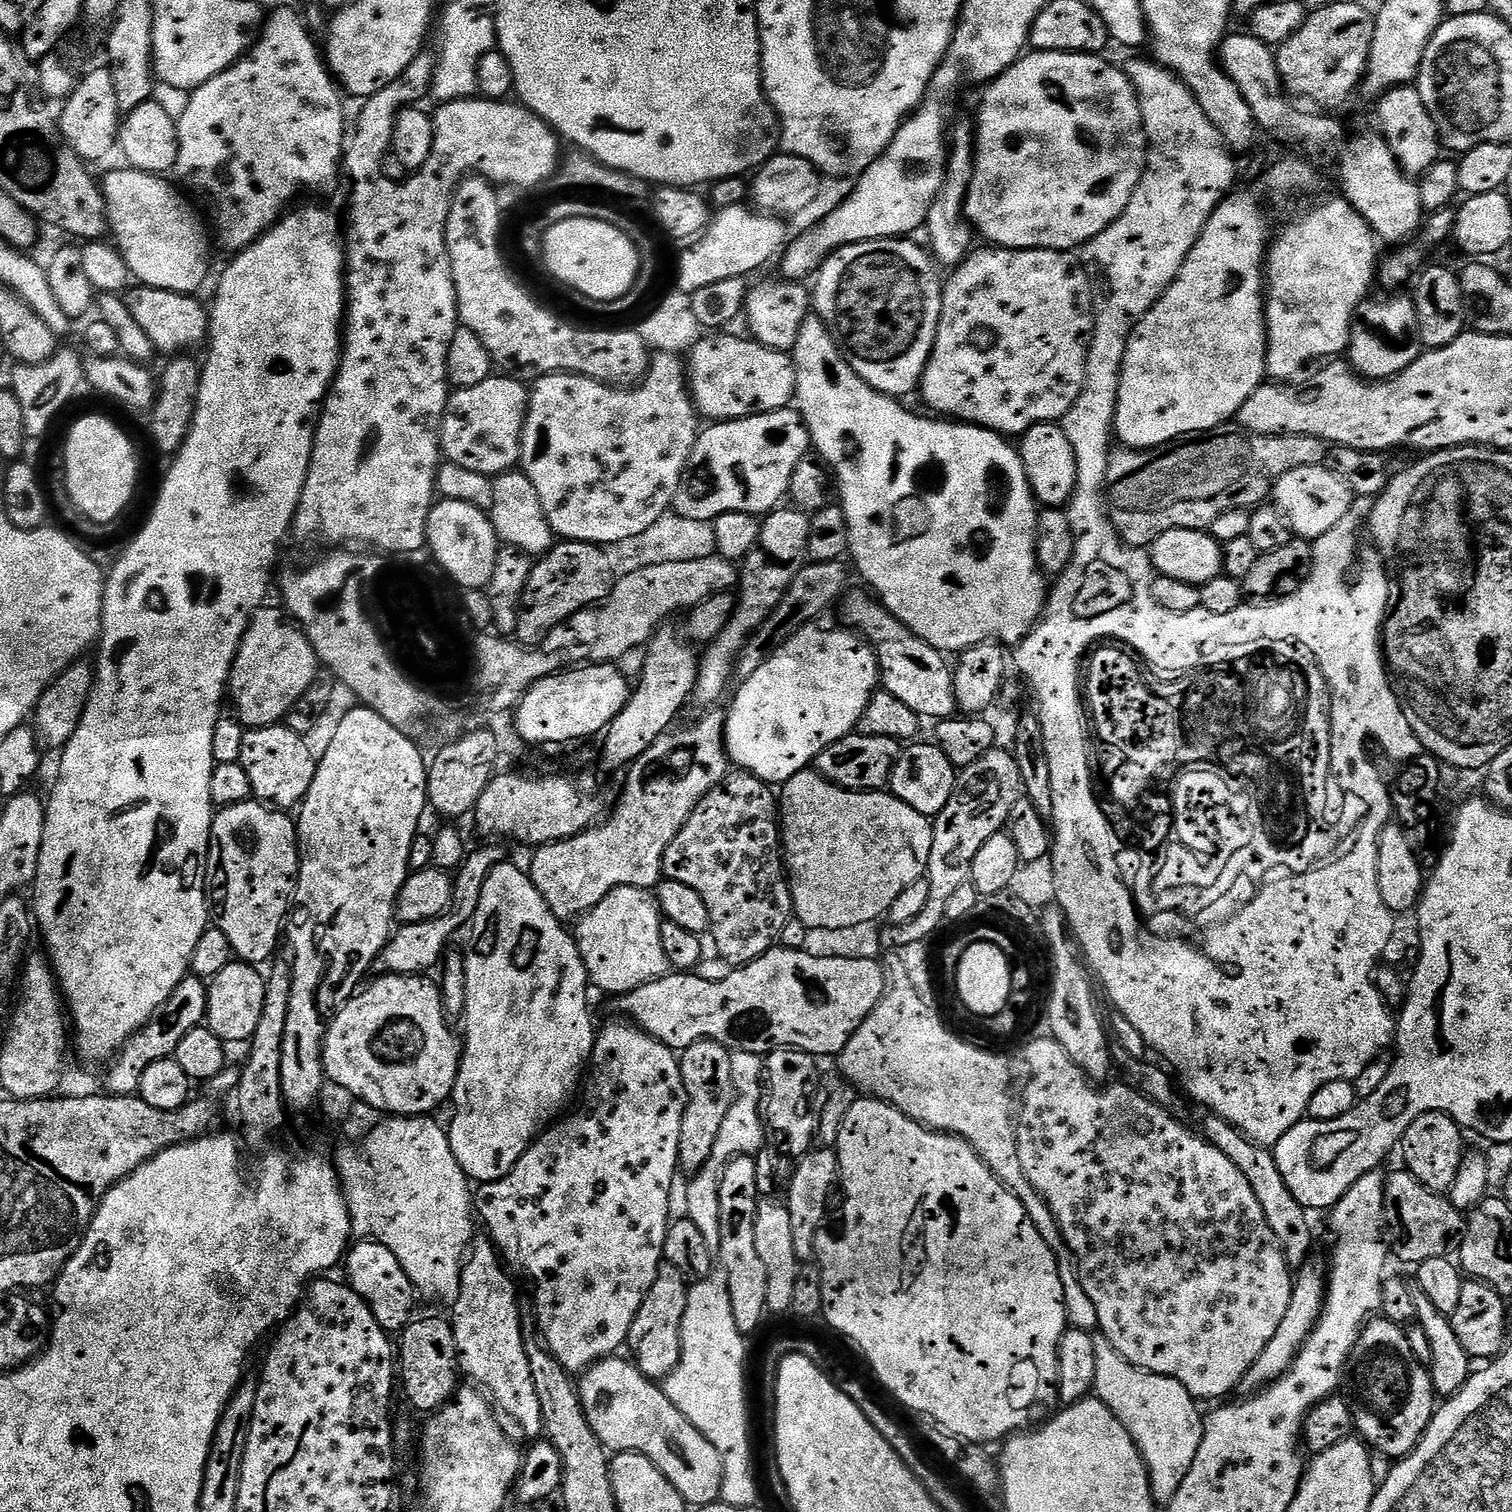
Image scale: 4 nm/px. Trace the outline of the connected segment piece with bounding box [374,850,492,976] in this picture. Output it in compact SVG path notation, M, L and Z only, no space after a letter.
M478 850L467 855L464 863L454 876L452 890L452 907L450 914L430 918L426 922L414 922L413 924L400 924L393 931L389 941L380 952L374 968L377 973L391 974L394 976L415 976L427 973L427 968L432 968L441 963L448 944L448 939L459 930L460 927L469 925L477 917L481 902L481 892L488 869L492 865L491 858Z

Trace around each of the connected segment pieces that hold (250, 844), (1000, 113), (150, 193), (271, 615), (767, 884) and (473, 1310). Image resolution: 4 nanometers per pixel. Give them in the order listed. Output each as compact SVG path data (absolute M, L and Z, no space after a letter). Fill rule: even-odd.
M253 798L229 808L219 809L212 817L212 846L210 852L213 857L220 856L220 869L217 872L215 869L214 875L210 880L211 887L216 887L214 890L211 889L210 892L211 899L214 901L214 924L215 927L222 930L222 934L226 934L226 938L230 938L230 946L233 953L245 964L260 966L263 965L263 960L269 959L268 961L271 961L277 955L277 953L275 954L276 943L282 940L282 929L285 927L286 917L290 912L290 905L296 895L296 882L300 878L300 845L296 838L296 820L288 816L291 815L287 811L277 810Z
M1029 51L1020 57L1015 64L1011 64L1001 76L997 76L983 89L984 101L980 104L980 114L978 122L976 121L977 148L976 148L976 173L972 179L972 185L969 188L968 216L970 223L977 233L980 232L985 236L989 245L997 248L1053 248L1059 252L1067 252L1076 250L1076 247L1087 245L1088 241L1094 239L1098 234L1102 234L1102 230L1106 230L1111 224L1117 220L1126 210L1126 206L1130 202L1130 198L1134 194L1134 190L1140 184L1140 179L1144 176L1144 169L1148 166L1148 135L1144 132L1144 114L1140 109L1140 97L1137 95L1136 87L1132 81L1128 79L1127 71L1123 67L1115 68L1112 64L1104 61L1105 57L1100 54L1085 54L1083 52L1037 52Z
M131 166L102 180L110 232L116 235L119 251L126 254L129 273L135 279L137 276L141 285L196 294L208 276L210 228L205 217L201 213L200 217L164 180L163 175L140 172Z
M261 606L252 615L240 649L236 651L236 660L232 663L230 700L237 704L235 707L238 709L240 721L248 728L265 728L271 724L281 723L287 717L288 711L296 705L298 698L306 694L306 690L316 681L318 675L316 652L307 635L279 607L278 609L268 607Z
M736 770L725 776L724 781L718 787L710 790L702 798L702 802L698 802L698 806L690 814L686 826L682 826L682 830L678 830L678 838L674 838L674 842L670 842L670 846L664 855L663 875L674 882L682 882L682 886L690 886L694 890L698 890L698 894L702 894L702 900L706 902L708 910L710 936L716 939L715 951L723 960L730 962L733 966L743 966L754 962L762 954L766 954L781 939L783 928L794 916L792 910L792 886L788 882L788 873L782 851L777 793L763 780L758 779L757 776L752 775L750 772Z
M481 1234L477 1240L475 1237L471 1241L470 1255L464 1261L460 1275L460 1294L454 1301L456 1309L450 1313L454 1338L460 1351L459 1369L465 1377L473 1376L477 1380L473 1381L486 1390L501 1413L504 1411L526 1435L536 1438L546 1428L544 1411L530 1374L516 1284L508 1277L504 1267L505 1261L487 1235Z

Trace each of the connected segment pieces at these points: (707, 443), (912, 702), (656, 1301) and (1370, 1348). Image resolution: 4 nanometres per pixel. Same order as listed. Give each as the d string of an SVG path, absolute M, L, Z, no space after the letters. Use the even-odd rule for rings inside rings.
M792 406L773 412L757 412L755 416L744 416L740 420L709 423L696 438L688 467L684 469L684 477L678 486L674 511L684 518L711 522L731 512L763 517L785 503L794 469L809 452L810 437L804 417Z
M845 591L839 601L840 616L849 629L863 636L876 651L883 691L906 702L906 706L910 706L910 710L914 710L922 718L933 716L933 721L939 722L957 715L952 681L954 668L951 663L944 661L947 660L945 653L930 646L920 636L915 636L871 591L852 591Z
M667 1262L661 1263L660 1273L654 1286L650 1286L648 1297L642 1302L628 1335L631 1355L640 1373L653 1382L663 1381L671 1374L680 1361L680 1331L682 1318L686 1314L689 1281ZM636 1355L636 1356L635 1356Z
M1387 1318L1369 1320L1360 1331L1358 1342L1348 1359L1346 1388L1347 1384L1346 1396L1352 1405L1355 1431L1363 1437L1369 1449L1391 1458L1409 1456L1430 1426L1432 1415L1438 1407L1438 1397L1436 1387L1432 1385L1431 1371L1426 1367L1425 1361L1419 1360L1414 1350L1410 1350L1407 1331Z

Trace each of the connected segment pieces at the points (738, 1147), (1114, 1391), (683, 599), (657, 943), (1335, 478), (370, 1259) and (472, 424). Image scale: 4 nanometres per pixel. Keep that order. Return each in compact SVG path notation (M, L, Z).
M740 1049L732 1052L731 1080L736 1085L736 1100L722 1122L711 1158L689 1179L691 1182L686 1190L687 1219L694 1221L709 1236L717 1233L720 1223L720 1176L725 1165L736 1156L756 1155L765 1145L766 1126L762 1115L764 1073L764 1060L759 1053Z
M1102 1334L1094 1335L1094 1355L1098 1361L1095 1399L1103 1402L1114 1418L1126 1426L1140 1457L1148 1465L1152 1497L1157 1505L1167 1506L1174 1494L1178 1494L1178 1486L1182 1486L1182 1478L1186 1478L1190 1466L1194 1466L1198 1446L1202 1446L1205 1417L1202 1412L1200 1416L1201 1405L1182 1382L1147 1372L1122 1358Z
M719 554L693 561L646 566L645 569L619 577L612 585L612 593L603 602L591 608L583 608L581 612L574 613L569 620L563 620L561 624L554 626L554 630L550 630L550 634L544 639L542 652L568 656L568 660L574 661L576 666L620 662L627 652L632 652L635 648L643 649L667 621L664 620L667 616L691 610L696 604L701 604L703 600L719 592L732 592L739 585L740 574L741 569L737 561L727 560Z
M615 888L610 894L606 894L606 898L602 898L602 902L598 902L579 917L580 929L575 929L574 935L580 945L580 953L588 971L591 987L601 988L604 992L623 994L665 975L670 965L666 950L662 946L661 923L662 913L655 895L643 888Z
M1302 466L1282 474L1274 489L1274 504L1283 513L1293 533L1301 540L1315 542L1328 535L1352 509L1354 493L1339 474L1328 466Z
M360 1240L349 1249L346 1256L347 1264L350 1287L371 1306L373 1314L384 1330L390 1334L403 1331L414 1316L411 1310L414 1298L416 1299L416 1289L394 1252L385 1244L373 1240Z
M493 374L486 382L469 388L457 388L448 397L448 409L444 412L444 421L440 427L440 447L447 463L466 466L466 470L478 470L493 478L503 472L511 472L520 464L520 443L524 433L524 420L528 417L527 387L523 388L516 380L508 376Z

